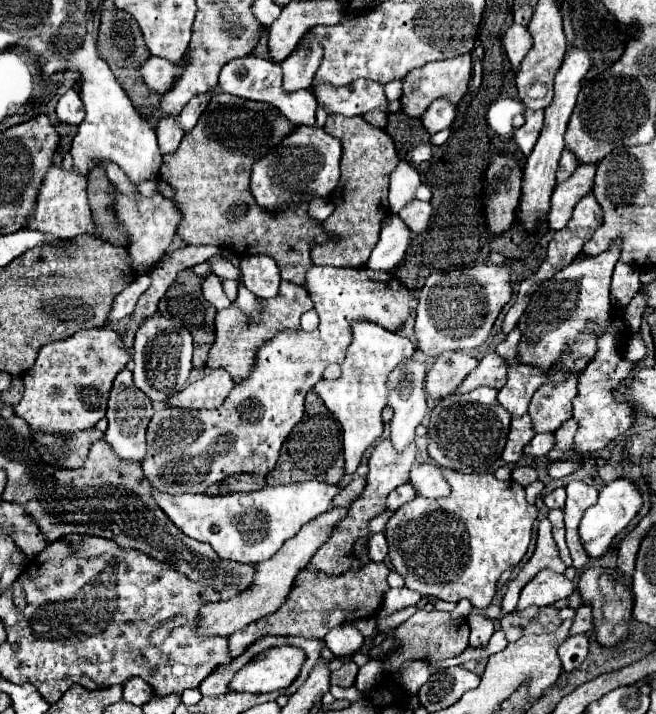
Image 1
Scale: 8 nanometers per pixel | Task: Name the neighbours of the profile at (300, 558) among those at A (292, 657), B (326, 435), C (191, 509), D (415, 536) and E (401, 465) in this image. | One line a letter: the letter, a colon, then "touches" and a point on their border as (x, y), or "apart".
A: apart
B: apart
C: touches (292, 537)
D: apart
E: touches (327, 538)

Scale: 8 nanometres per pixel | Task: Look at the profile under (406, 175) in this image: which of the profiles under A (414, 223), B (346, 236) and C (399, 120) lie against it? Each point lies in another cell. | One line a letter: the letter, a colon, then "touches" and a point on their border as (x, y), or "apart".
A: touches (405, 205)
B: touches (388, 185)
C: touches (406, 160)

